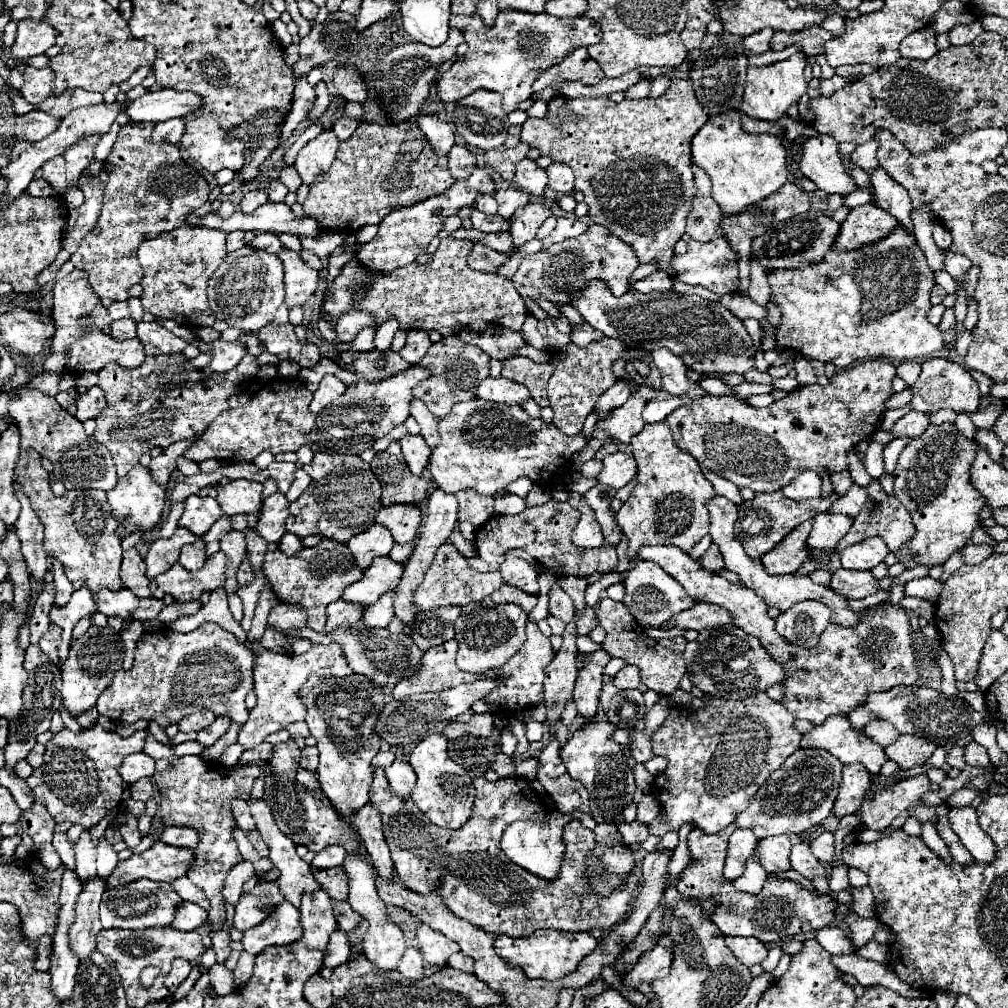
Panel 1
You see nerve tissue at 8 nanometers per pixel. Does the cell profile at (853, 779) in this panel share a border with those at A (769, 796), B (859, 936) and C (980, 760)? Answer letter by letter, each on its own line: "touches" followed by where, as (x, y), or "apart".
A: touches (839, 788)
B: apart
C: apart

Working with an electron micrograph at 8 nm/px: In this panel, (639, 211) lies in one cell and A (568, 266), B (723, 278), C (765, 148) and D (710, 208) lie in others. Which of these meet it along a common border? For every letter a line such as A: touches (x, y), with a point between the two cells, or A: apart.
A: touches (620, 239)
B: touches (673, 267)
C: touches (693, 137)
D: touches (694, 198)

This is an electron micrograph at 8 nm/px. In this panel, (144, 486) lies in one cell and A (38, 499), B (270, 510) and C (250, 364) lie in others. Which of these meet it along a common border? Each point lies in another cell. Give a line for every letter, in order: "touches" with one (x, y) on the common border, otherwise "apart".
A: touches (112, 516)
B: apart
C: touches (128, 472)

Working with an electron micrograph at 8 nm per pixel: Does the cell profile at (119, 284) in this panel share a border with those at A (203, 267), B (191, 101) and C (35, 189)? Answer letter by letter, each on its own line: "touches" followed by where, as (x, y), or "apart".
A: touches (149, 239)
B: touches (143, 121)
C: apart

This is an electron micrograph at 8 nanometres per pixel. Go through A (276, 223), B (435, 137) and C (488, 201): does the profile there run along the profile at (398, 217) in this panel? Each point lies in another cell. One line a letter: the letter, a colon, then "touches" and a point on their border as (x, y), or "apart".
A: apart
B: apart
C: touches (483, 193)

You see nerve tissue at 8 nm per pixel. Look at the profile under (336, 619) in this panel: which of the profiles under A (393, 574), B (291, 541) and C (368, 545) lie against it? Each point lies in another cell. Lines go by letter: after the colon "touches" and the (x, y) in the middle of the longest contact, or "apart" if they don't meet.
A: touches (353, 601)
B: apart
C: apart

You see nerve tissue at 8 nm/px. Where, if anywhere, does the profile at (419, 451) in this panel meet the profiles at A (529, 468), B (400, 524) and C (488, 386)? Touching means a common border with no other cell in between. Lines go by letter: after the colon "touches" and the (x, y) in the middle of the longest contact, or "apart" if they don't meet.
A: touches (430, 458)
B: apart
C: apart

